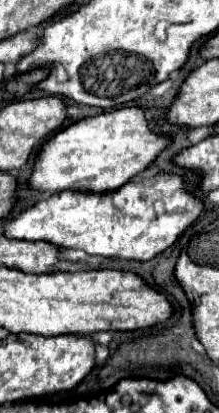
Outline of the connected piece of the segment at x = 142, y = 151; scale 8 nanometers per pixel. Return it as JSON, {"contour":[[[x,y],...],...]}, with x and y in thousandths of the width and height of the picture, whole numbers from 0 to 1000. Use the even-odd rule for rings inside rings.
{"contour":[[[562,259],[443,283],[370,288],[306,312],[269,317],[178,366],[142,453],[169,462],[288,462],[288,458],[397,458],[397,462],[525,462],[562,453],[598,429],[662,414],[790,337],[726,327],[689,312],[653,259]]]}

